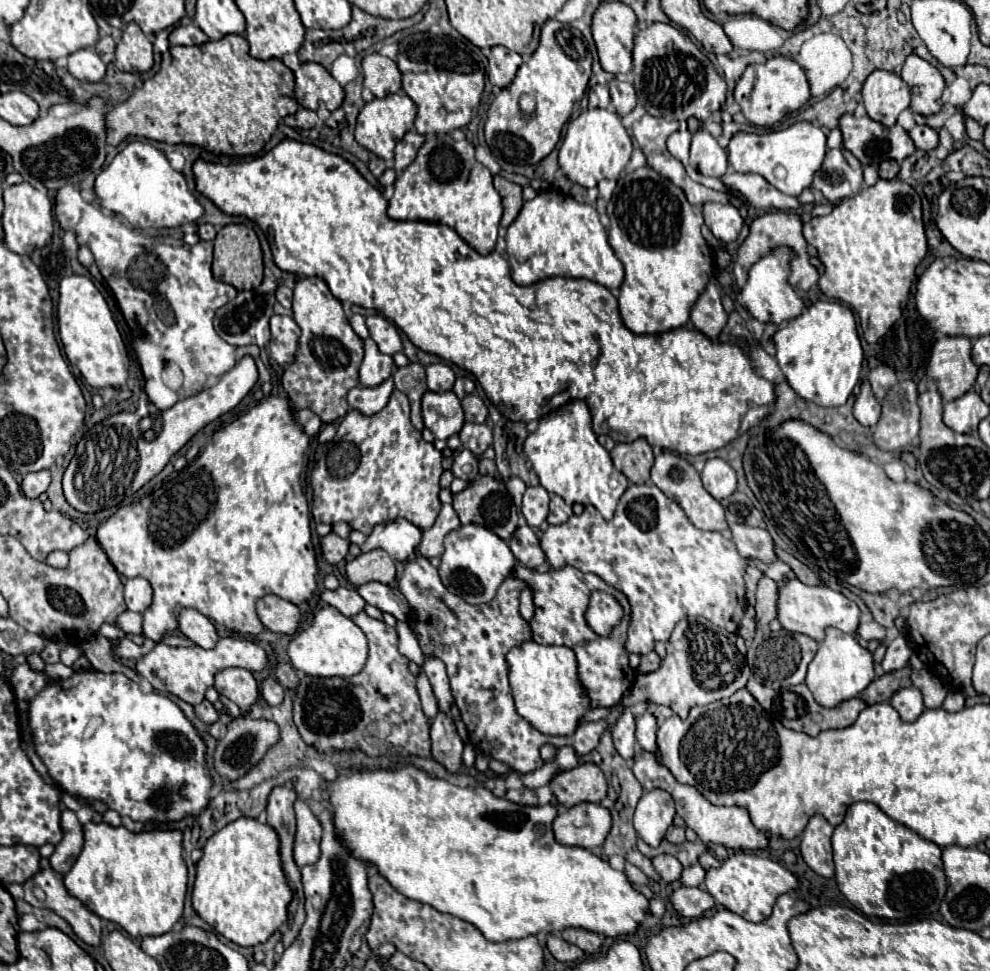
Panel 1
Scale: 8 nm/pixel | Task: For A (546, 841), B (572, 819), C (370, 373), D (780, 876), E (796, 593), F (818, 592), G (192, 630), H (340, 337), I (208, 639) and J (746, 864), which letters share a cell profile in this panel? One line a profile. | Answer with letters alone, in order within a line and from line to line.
A
B
C
D J
E F
G I
H

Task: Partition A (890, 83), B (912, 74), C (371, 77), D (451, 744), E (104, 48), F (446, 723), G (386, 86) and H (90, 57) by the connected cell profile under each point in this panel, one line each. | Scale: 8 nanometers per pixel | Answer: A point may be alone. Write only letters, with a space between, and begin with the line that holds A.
A
B
C G
D F
E
H

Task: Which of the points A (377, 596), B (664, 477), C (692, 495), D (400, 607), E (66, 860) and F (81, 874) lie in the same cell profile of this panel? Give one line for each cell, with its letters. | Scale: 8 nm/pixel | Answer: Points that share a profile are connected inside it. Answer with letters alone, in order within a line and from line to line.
A D
B C
E
F

